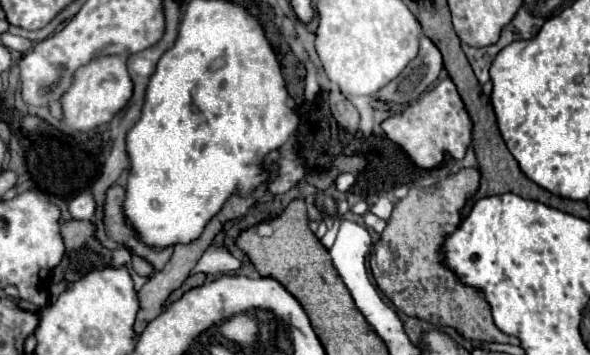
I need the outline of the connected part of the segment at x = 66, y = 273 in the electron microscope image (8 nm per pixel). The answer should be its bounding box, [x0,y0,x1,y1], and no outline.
[52,219,112,283]

